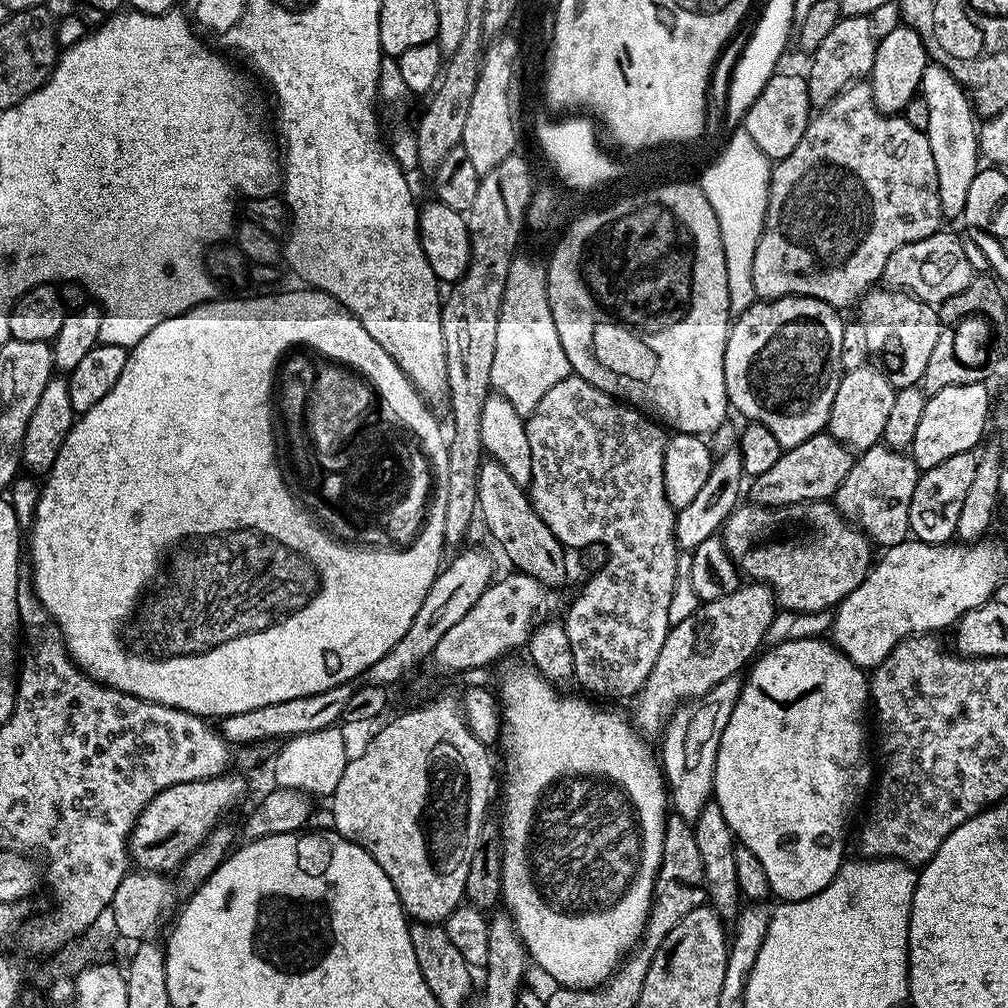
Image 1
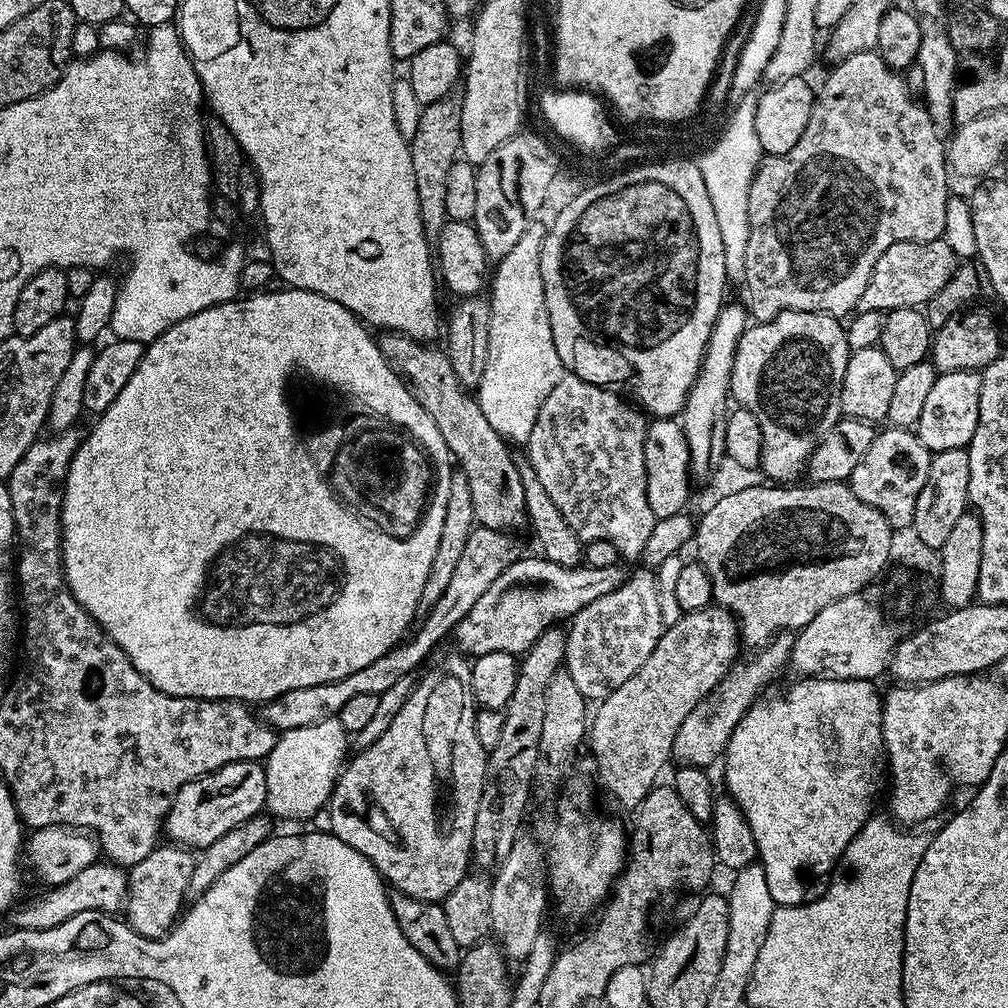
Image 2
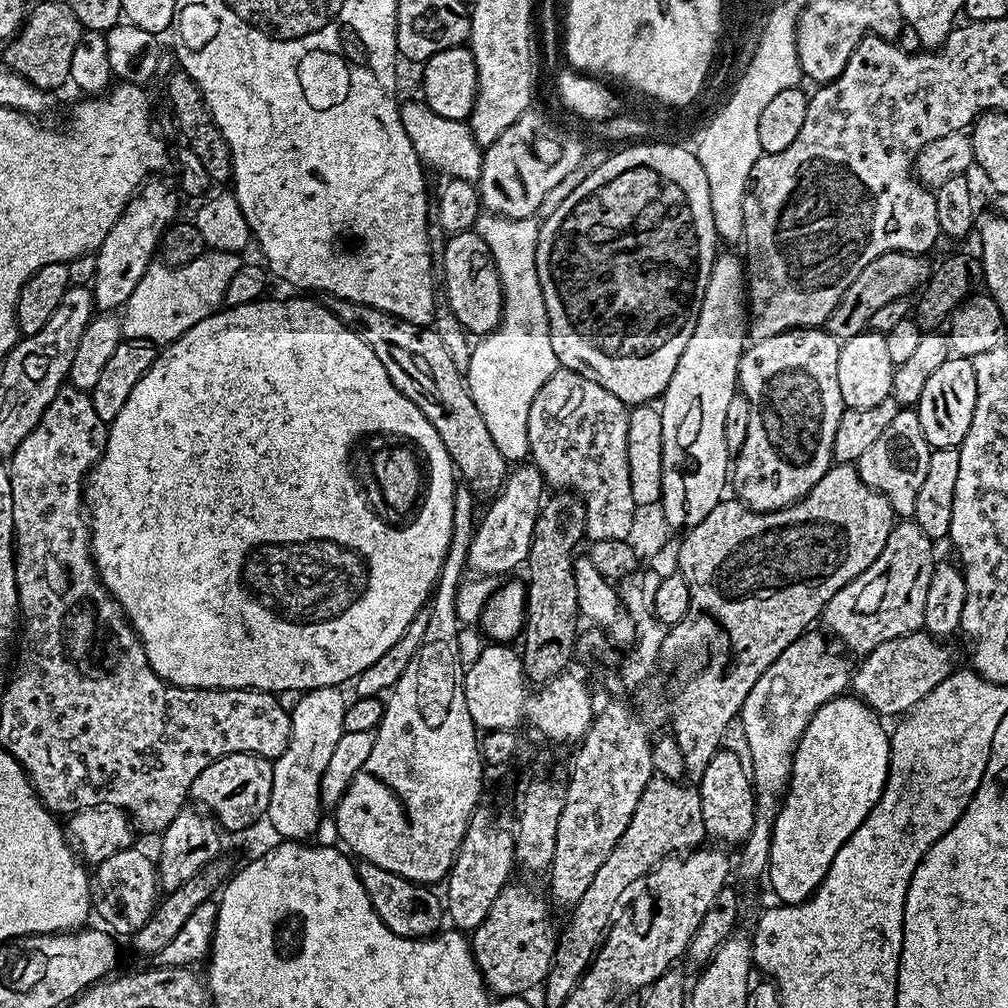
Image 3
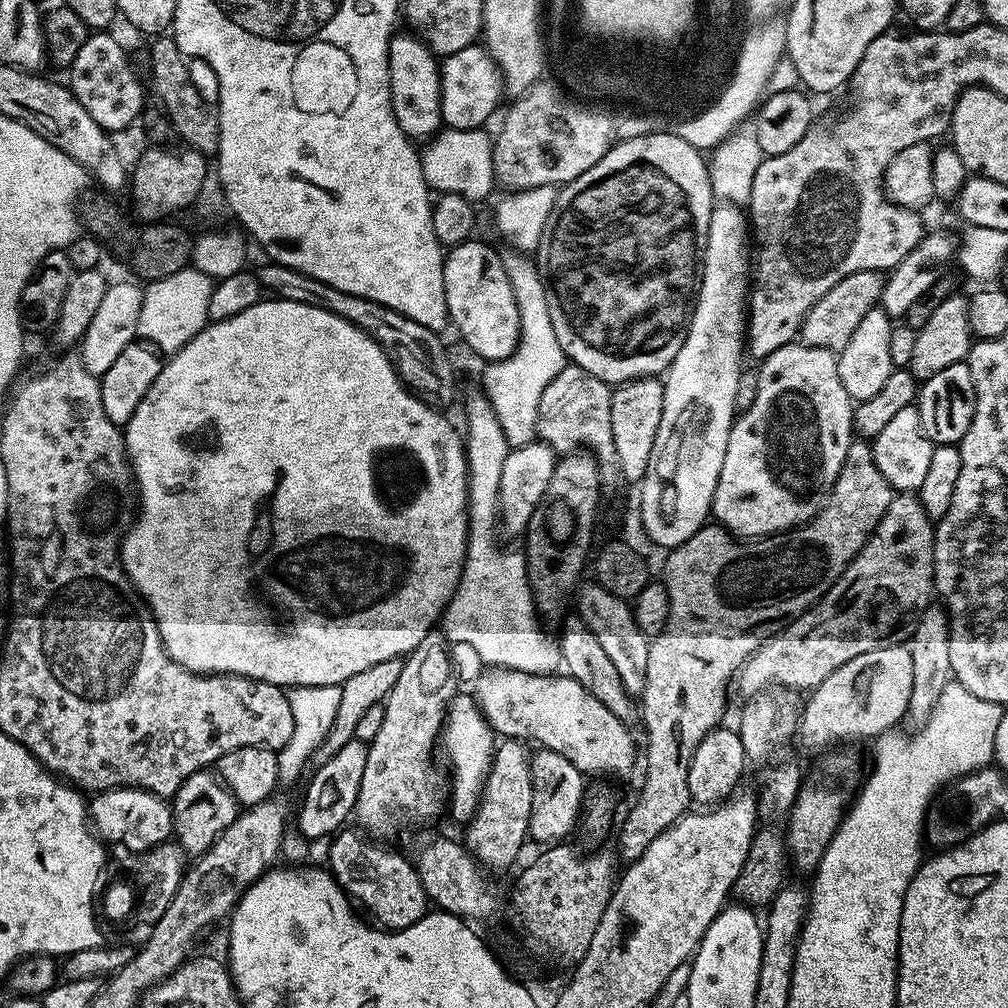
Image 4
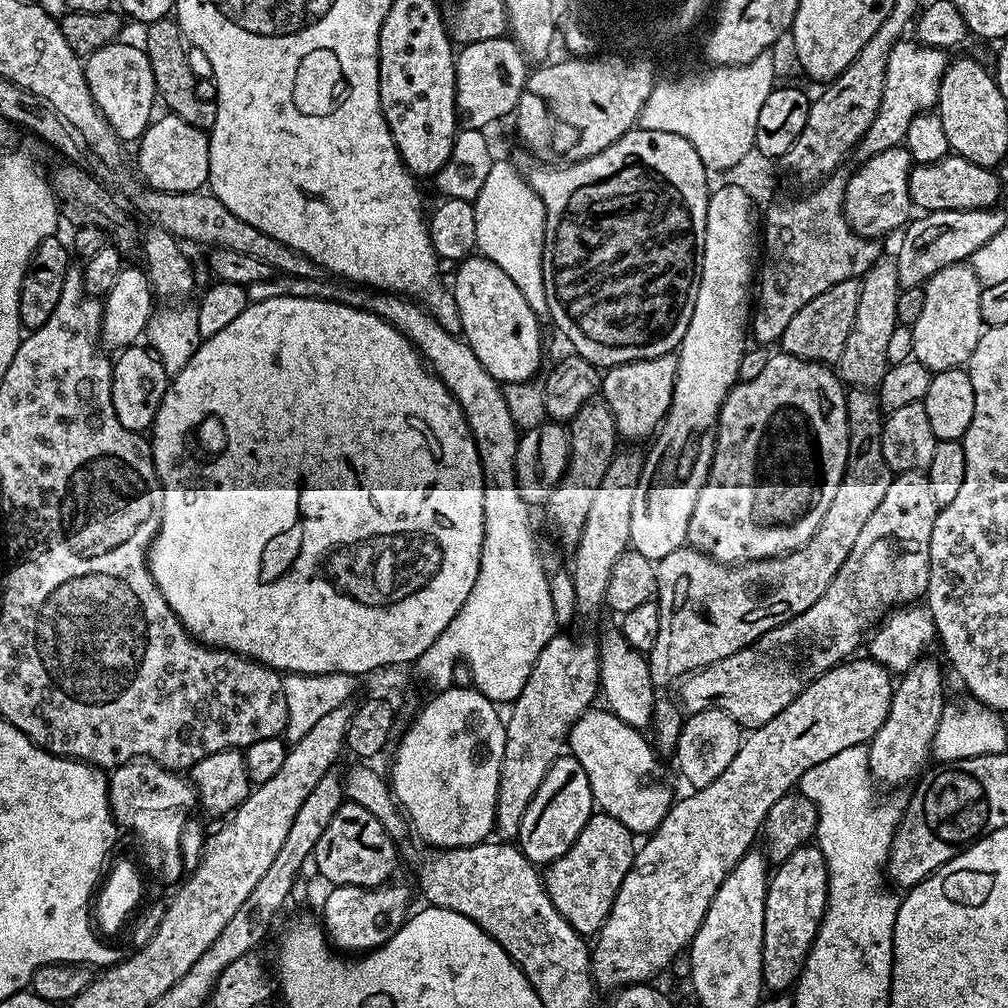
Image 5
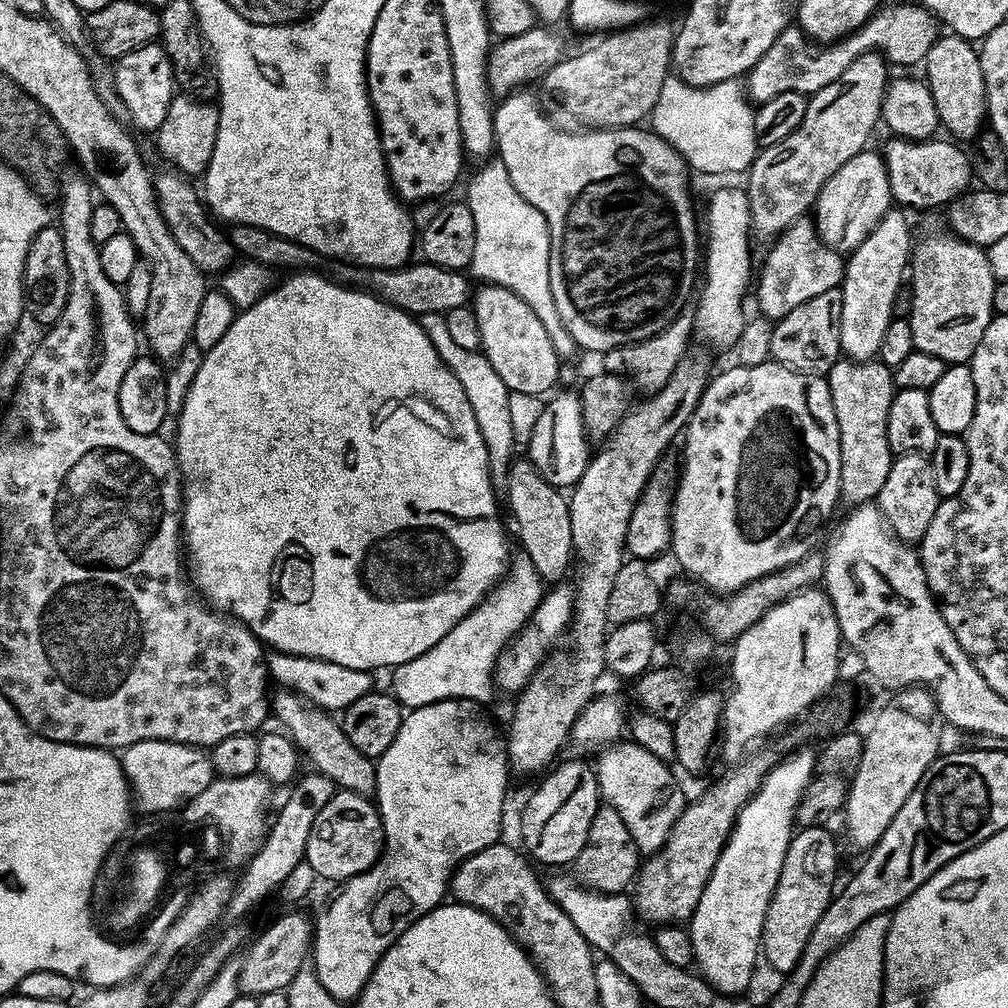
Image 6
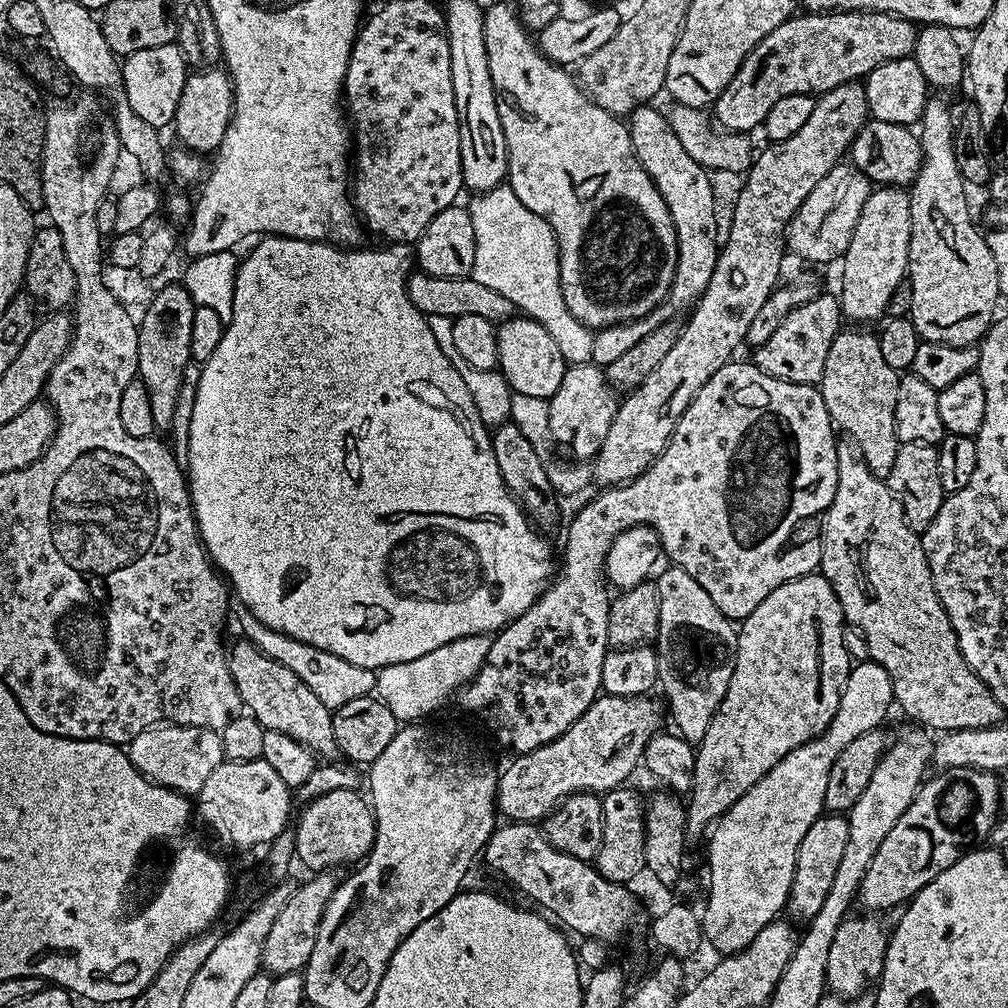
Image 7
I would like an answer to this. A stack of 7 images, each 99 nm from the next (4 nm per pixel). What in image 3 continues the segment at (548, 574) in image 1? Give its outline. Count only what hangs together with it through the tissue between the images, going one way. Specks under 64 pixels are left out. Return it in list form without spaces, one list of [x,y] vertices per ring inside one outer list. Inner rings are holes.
[[[327,295],[324,305],[374,350],[374,354],[390,374],[394,386],[426,414],[427,421],[438,431],[449,460],[463,481],[465,478],[478,492],[498,493],[508,479],[510,461],[502,458],[498,446],[494,446],[490,430],[474,405],[474,400],[470,398],[464,375],[456,369],[433,327],[410,323],[376,307],[350,303],[337,296]]]

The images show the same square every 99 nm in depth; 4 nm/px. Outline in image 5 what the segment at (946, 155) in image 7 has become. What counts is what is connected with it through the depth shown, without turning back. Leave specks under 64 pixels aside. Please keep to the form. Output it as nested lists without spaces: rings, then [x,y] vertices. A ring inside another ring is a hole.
[[[967,263],[951,264],[931,276],[923,290],[922,314],[918,314],[918,322],[910,325],[914,338],[912,359],[922,362],[933,374],[967,365],[986,327],[982,318],[980,279]]]

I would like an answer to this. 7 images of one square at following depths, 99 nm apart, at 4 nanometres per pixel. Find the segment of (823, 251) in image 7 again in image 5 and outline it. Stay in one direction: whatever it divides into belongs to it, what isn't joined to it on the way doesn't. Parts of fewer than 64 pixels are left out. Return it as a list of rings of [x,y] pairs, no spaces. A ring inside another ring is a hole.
[[[904,146],[873,152],[867,159],[852,177],[847,177],[842,212],[851,231],[859,236],[881,238],[887,232],[892,232],[895,228],[903,229],[909,223],[908,208],[911,209],[913,203],[908,193],[908,179],[914,161]]]

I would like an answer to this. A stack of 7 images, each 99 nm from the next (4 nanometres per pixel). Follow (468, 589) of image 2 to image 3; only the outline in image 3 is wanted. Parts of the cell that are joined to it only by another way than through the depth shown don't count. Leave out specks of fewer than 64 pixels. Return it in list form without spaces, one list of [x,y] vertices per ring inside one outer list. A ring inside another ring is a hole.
[[[531,462],[521,463],[509,471],[503,488],[495,495],[488,513],[475,525],[468,568],[484,578],[497,578],[503,572],[512,572],[523,565],[530,554],[530,546],[534,538],[534,522],[540,513],[540,506],[546,499],[544,475]]]

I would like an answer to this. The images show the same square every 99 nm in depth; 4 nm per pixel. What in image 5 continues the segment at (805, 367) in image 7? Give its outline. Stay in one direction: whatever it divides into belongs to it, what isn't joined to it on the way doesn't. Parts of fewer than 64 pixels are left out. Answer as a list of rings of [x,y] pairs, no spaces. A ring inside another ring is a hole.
[[[847,280],[830,286],[830,290],[822,290],[782,330],[778,341],[781,353],[797,356],[803,360],[813,360],[815,364],[835,365],[846,346],[846,338],[850,338],[850,330],[854,326],[854,314],[858,314],[858,298],[860,297],[860,280]]]

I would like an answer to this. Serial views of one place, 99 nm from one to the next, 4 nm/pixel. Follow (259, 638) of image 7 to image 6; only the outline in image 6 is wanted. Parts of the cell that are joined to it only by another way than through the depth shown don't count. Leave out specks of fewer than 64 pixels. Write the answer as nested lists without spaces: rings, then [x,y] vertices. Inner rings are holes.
[[[275,650],[269,651],[266,656],[268,665],[268,675],[273,681],[280,683],[279,687],[284,690],[291,690],[297,696],[315,704],[317,708],[324,709],[329,714],[339,713],[350,706],[352,702],[358,702],[358,698],[362,698],[362,694],[373,691],[372,684],[373,673],[369,670],[354,670],[350,666],[338,666],[338,662],[326,662],[318,658],[310,658],[309,656],[291,656],[285,652]]]

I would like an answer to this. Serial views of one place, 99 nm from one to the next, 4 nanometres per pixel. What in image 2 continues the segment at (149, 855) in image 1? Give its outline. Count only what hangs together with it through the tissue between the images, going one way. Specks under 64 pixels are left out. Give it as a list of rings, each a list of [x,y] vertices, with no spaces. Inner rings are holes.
[[[258,760],[230,762],[199,780],[186,782],[174,798],[168,817],[164,819],[163,831],[173,845],[189,850],[203,850],[226,830],[234,830],[242,822],[261,815],[266,808],[266,774]]]

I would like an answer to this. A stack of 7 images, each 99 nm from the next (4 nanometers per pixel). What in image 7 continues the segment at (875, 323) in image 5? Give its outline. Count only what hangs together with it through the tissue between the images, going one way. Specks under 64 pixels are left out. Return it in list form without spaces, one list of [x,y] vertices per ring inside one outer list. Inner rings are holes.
[[[876,186],[871,189],[866,198],[866,206],[862,206],[862,214],[858,218],[858,226],[854,226],[854,234],[850,238],[850,246],[844,251],[842,257],[842,265],[844,269],[840,272],[840,292],[838,291],[838,299],[840,301],[840,311],[845,317],[848,316],[849,321],[864,322],[860,320],[876,320],[879,321],[881,317],[888,311],[888,303],[890,302],[890,294],[894,294],[894,290],[898,290],[898,286],[905,283],[908,274],[908,251],[910,250],[910,226],[912,219],[910,218],[910,202],[908,201],[909,193],[900,186]]]

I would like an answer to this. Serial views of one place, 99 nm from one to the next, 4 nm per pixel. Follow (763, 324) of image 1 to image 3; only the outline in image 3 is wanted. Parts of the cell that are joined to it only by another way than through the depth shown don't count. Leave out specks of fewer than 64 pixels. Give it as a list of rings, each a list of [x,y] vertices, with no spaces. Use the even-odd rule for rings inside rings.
[[[823,327],[818,328],[791,328],[782,334],[774,334],[774,338],[762,338],[749,343],[744,350],[744,357],[740,359],[740,374],[738,377],[739,391],[750,402],[752,413],[750,414],[750,430],[746,436],[746,442],[742,450],[735,457],[734,467],[730,472],[730,480],[734,485],[736,483],[735,495],[743,500],[745,504],[754,512],[773,512],[782,510],[794,502],[798,502],[814,486],[818,486],[818,478],[826,474],[826,470],[831,468],[834,463],[832,451],[834,450],[834,434],[838,434],[838,422],[842,418],[845,407],[842,402],[842,390],[838,386],[838,358],[840,357],[841,341],[835,336],[831,336]]]

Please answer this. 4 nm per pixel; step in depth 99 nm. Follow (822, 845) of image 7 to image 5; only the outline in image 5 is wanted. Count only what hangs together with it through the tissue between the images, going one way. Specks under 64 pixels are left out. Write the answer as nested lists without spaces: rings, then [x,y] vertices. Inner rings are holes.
[[[815,843],[803,844],[786,862],[775,865],[764,899],[764,929],[762,930],[762,978],[765,989],[772,994],[784,994],[800,978],[800,971],[820,929],[824,911],[828,909],[828,871],[826,858]]]

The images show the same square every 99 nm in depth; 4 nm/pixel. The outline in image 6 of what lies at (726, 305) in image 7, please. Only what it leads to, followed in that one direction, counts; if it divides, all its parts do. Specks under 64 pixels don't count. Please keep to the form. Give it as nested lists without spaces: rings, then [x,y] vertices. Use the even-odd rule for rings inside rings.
[[[867,52],[846,70],[842,70],[842,78],[830,82],[830,86],[822,86],[822,90],[811,93],[808,96],[806,115],[794,134],[782,138],[769,148],[760,148],[752,167],[746,172],[748,184],[746,191],[750,202],[750,218],[752,219],[752,234],[757,241],[775,241],[781,236],[794,221],[803,220],[809,215],[810,209],[815,205],[822,186],[838,170],[838,166],[846,166],[854,154],[865,151],[869,147],[868,139],[876,128],[876,123],[881,123],[881,112],[883,110],[883,98],[885,88],[890,81],[890,65],[879,52]],[[685,355],[680,364],[670,374],[666,386],[647,397],[645,404],[637,403],[618,427],[612,431],[599,445],[600,453],[593,455],[588,461],[586,470],[580,474],[570,492],[569,514],[570,525],[573,527],[573,553],[580,560],[580,573],[576,576],[574,591],[576,594],[576,609],[572,611],[570,625],[570,640],[572,636],[572,652],[553,651],[552,655],[540,665],[540,669],[532,675],[523,692],[515,697],[516,709],[512,712],[512,725],[506,728],[506,747],[508,763],[511,771],[543,773],[557,759],[560,747],[569,743],[572,727],[578,714],[597,695],[596,683],[600,675],[605,675],[604,639],[610,631],[607,618],[607,607],[610,604],[610,590],[614,588],[614,578],[626,561],[626,541],[628,538],[628,523],[636,503],[648,485],[652,472],[661,463],[664,451],[672,444],[672,439],[683,433],[692,411],[698,406],[705,388],[708,386],[710,371],[708,360],[704,356]]]

